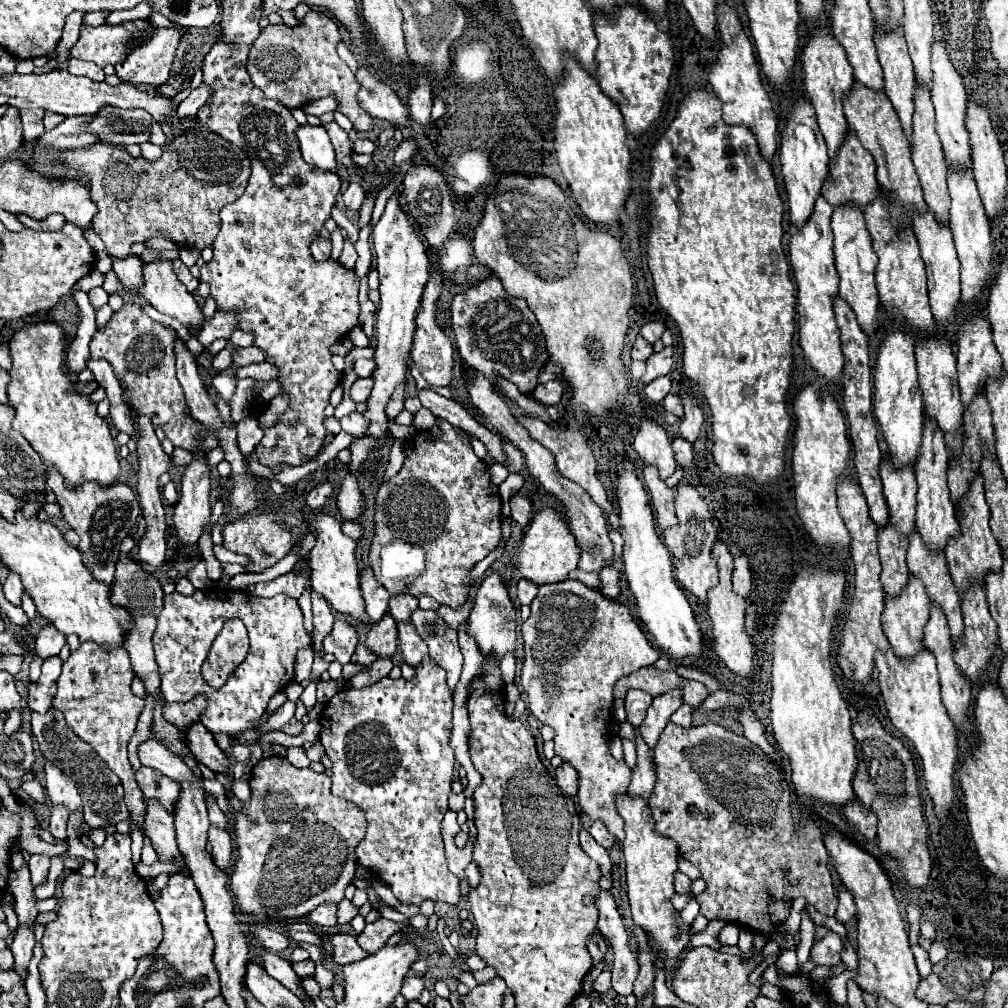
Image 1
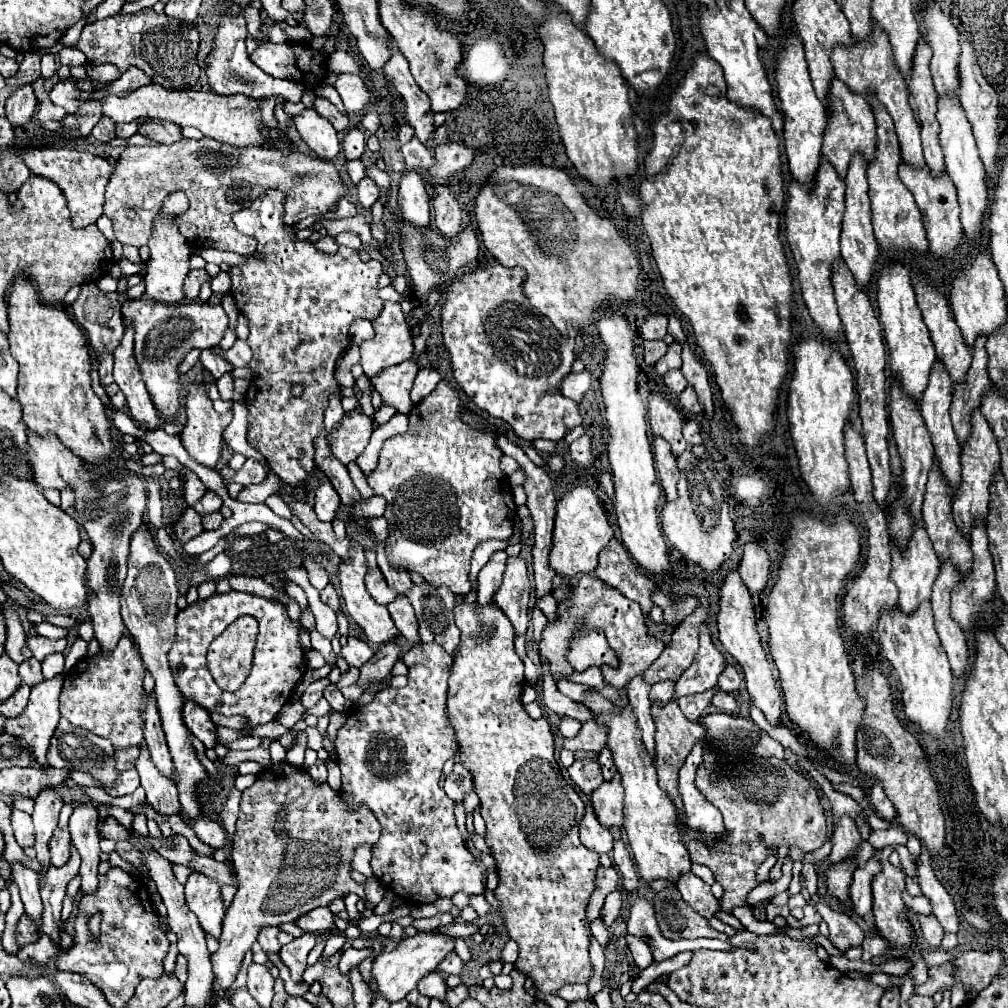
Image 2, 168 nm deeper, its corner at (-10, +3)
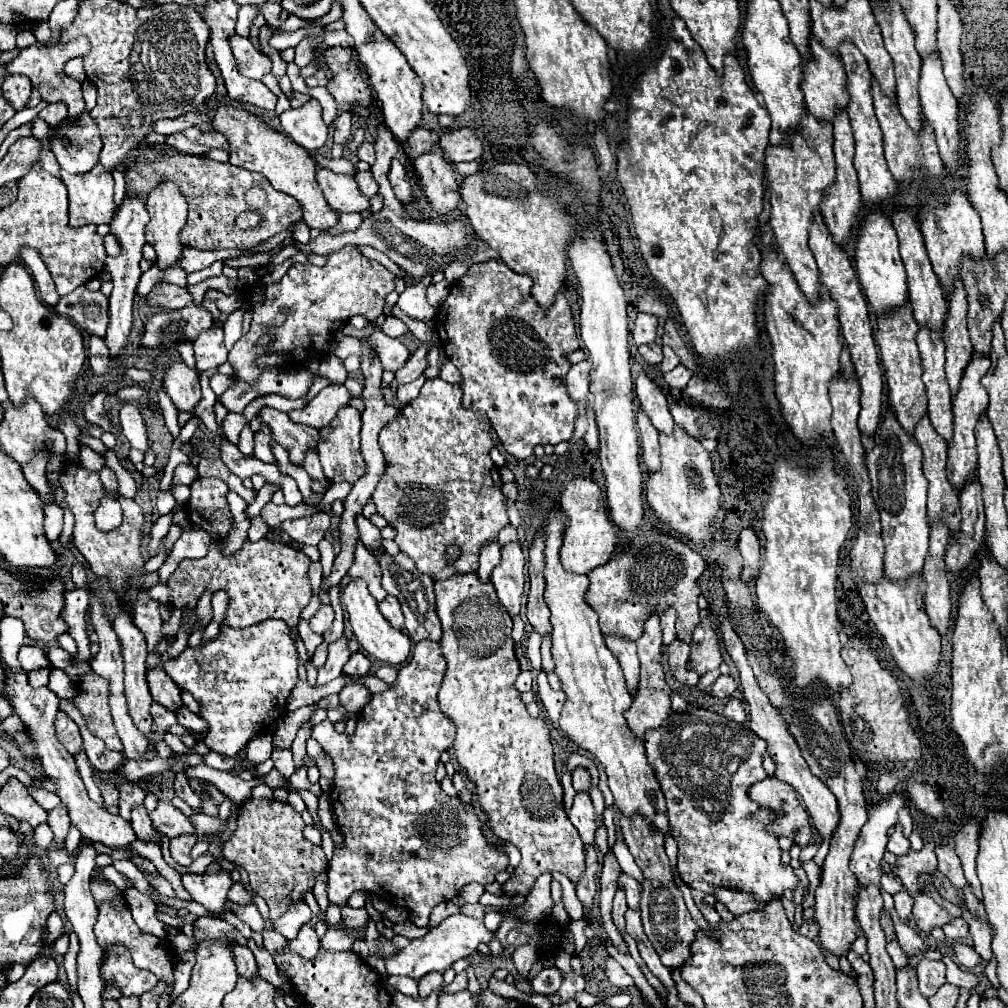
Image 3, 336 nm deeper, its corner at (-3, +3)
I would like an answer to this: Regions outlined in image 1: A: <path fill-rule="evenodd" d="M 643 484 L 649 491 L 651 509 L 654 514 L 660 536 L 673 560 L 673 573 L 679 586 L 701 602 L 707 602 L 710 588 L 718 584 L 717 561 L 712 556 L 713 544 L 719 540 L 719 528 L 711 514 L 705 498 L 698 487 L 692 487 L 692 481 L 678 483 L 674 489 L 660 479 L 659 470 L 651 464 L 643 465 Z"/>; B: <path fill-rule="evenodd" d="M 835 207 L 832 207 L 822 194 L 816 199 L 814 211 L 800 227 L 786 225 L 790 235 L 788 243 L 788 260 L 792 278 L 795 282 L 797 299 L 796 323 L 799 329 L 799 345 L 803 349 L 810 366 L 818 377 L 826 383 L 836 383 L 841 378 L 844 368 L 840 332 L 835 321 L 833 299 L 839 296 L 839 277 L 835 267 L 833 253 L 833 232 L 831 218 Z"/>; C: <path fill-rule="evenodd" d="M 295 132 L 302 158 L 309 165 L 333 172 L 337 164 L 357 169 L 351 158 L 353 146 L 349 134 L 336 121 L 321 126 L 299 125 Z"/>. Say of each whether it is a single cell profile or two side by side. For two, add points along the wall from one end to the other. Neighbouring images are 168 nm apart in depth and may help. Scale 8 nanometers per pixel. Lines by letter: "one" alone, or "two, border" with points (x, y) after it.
A: two, border (674, 489), (674, 511), (677, 522), (660, 531)
B: one
C: two, border (321, 126), (329, 137), (337, 163)

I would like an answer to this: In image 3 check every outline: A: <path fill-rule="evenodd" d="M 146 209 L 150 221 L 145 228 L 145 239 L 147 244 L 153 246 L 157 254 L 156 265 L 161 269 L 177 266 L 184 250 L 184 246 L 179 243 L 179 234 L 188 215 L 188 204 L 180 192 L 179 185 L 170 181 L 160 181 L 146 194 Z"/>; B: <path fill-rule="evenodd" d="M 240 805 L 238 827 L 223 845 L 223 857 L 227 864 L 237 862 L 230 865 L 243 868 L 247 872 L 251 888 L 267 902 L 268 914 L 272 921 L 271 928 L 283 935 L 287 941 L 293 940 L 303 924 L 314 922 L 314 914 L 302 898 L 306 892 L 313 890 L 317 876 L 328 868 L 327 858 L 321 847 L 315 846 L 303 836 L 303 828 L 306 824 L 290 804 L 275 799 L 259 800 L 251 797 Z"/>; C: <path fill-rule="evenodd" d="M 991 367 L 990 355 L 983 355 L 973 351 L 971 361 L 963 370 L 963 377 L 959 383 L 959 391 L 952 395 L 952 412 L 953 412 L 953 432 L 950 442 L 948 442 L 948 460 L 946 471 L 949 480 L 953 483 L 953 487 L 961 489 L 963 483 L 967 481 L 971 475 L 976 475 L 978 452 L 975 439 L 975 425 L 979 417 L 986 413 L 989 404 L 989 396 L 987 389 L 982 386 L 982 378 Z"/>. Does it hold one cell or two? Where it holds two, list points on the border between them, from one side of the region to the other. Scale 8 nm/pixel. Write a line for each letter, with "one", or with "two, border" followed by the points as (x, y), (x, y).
A: one
B: two, border (302, 899), (292, 900), (289, 903), (289, 907), (279, 917), (271, 920)
C: one

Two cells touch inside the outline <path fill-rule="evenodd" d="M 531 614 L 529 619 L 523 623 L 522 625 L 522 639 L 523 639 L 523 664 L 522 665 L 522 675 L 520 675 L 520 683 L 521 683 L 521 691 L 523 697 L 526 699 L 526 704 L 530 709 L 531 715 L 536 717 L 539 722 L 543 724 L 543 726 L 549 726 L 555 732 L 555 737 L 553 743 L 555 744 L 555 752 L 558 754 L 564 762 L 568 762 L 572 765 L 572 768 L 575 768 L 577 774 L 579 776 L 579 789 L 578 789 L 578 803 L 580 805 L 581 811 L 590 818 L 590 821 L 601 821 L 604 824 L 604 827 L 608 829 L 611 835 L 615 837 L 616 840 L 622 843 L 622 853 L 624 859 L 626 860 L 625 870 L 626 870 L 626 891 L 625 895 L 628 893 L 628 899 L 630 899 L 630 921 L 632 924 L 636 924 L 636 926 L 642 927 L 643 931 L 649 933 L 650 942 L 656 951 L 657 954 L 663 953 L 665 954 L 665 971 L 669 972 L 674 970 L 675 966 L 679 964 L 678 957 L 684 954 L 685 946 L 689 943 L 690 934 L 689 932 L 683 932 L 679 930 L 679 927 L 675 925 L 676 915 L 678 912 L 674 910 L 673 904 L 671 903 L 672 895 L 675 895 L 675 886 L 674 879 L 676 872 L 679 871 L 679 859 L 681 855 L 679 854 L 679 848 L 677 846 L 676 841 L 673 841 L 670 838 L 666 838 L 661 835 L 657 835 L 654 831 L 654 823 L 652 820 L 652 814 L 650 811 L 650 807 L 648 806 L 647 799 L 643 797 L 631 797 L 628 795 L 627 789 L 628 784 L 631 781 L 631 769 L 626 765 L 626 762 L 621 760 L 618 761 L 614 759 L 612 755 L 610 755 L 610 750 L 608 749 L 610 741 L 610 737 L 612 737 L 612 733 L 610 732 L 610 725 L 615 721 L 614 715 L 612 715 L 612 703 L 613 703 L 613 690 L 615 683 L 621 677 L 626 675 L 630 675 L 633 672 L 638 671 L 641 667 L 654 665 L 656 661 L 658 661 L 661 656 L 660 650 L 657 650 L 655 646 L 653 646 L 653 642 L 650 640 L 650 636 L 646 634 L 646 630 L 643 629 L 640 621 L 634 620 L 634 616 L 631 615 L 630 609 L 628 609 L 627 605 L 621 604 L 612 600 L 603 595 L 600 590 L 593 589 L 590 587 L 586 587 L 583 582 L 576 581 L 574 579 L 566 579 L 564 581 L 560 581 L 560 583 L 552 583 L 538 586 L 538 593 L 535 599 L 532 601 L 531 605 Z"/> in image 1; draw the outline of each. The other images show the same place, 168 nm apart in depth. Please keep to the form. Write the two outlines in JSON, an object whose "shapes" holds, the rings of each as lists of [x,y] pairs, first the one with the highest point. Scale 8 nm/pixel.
{"shapes":[[[[566,579],[560,581],[560,583],[552,583],[538,586],[538,593],[535,599],[532,601],[531,614],[529,619],[522,625],[522,639],[523,639],[523,664],[522,665],[522,675],[520,675],[521,691],[523,697],[526,699],[526,704],[530,709],[531,715],[536,717],[543,726],[549,726],[555,732],[555,737],[553,743],[555,744],[555,752],[558,754],[564,762],[568,762],[575,768],[579,776],[579,789],[578,789],[578,803],[580,805],[581,811],[590,818],[590,821],[601,821],[604,827],[608,829],[611,835],[615,837],[619,842],[625,839],[625,821],[622,819],[617,807],[616,807],[616,796],[627,792],[628,784],[631,781],[631,769],[626,765],[626,762],[621,760],[618,761],[610,755],[610,750],[608,749],[610,737],[612,733],[610,732],[610,725],[615,721],[614,715],[612,715],[612,703],[613,703],[613,690],[615,683],[621,677],[630,675],[633,672],[638,671],[641,667],[654,665],[661,656],[660,650],[657,650],[653,646],[653,642],[650,640],[650,636],[646,634],[646,630],[643,629],[640,621],[634,620],[634,616],[631,615],[630,609],[627,605],[621,604],[603,595],[600,590],[586,587],[583,582],[576,581],[574,579]]],[[[628,792],[616,796],[616,807],[625,821],[625,839],[622,840],[622,853],[626,860],[626,891],[630,899],[630,921],[649,933],[650,942],[657,954],[665,954],[665,971],[674,970],[679,964],[678,957],[684,954],[689,943],[689,932],[679,930],[675,925],[676,915],[671,903],[675,895],[674,879],[679,871],[679,848],[676,841],[657,835],[647,799],[631,797]]]]}

